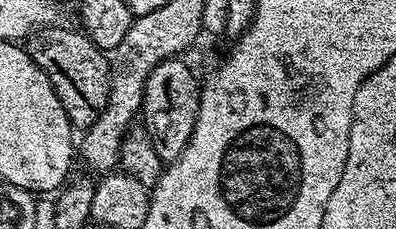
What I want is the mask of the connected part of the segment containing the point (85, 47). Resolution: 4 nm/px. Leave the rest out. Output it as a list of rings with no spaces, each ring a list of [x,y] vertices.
[[[56,23],[46,29],[35,30],[26,38],[25,48],[49,79],[72,126],[76,130],[87,131],[111,102],[111,63],[108,54],[97,48],[86,33],[77,29],[62,29],[61,26]]]

